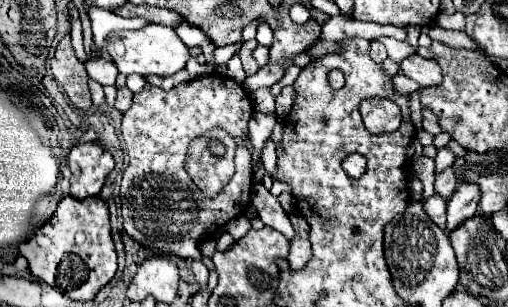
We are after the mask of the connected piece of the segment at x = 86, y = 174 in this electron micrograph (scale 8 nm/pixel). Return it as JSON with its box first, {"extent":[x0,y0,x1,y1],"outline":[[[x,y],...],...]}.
{"extent":[67,142,115,200],"outline":[[[97,142],[77,144],[71,150],[67,162],[71,168],[69,196],[77,200],[97,196],[103,188],[107,174],[115,166],[113,156],[105,148],[101,148]]]}

